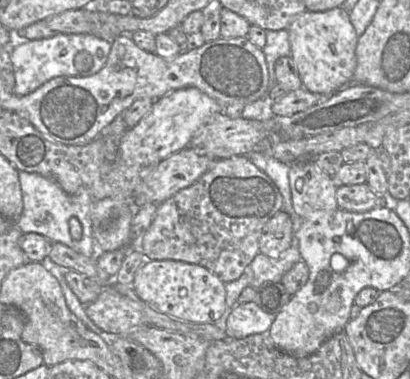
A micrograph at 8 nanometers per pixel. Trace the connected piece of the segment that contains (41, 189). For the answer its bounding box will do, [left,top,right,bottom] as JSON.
[17,171,97,260]

